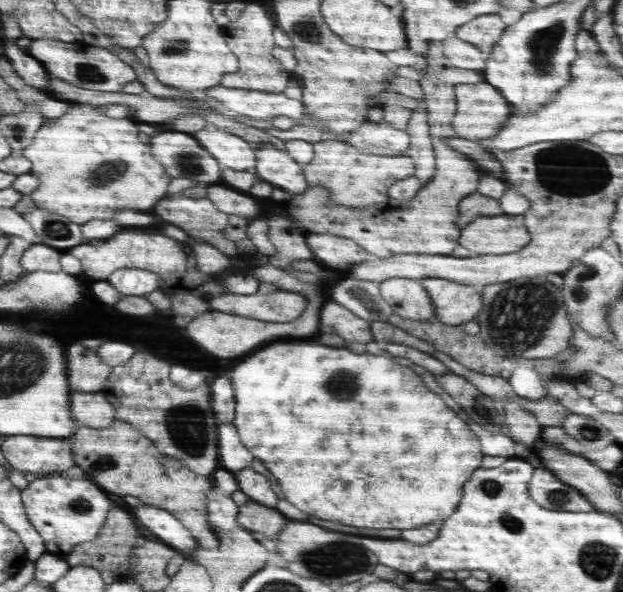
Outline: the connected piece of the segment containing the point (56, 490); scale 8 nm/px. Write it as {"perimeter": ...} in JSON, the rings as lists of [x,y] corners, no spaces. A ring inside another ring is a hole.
{"perimeter":[[[38,477],[22,489],[22,498],[30,524],[43,538],[45,552],[65,561],[76,545],[98,536],[111,509],[105,491],[88,478]]]}

